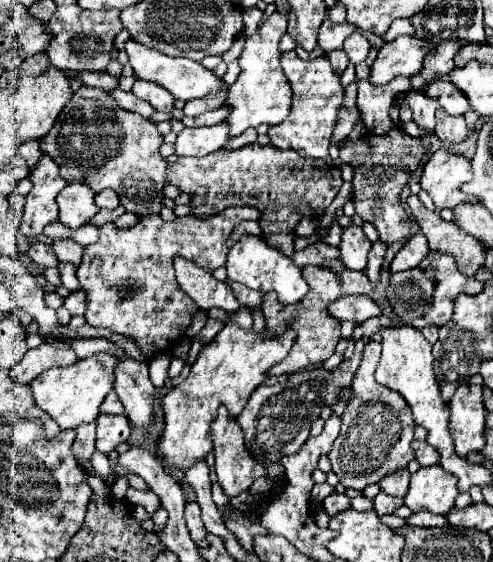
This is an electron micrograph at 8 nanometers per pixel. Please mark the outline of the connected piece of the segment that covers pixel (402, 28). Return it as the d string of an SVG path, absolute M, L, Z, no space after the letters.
M405 18L405 20L395 20L381 38L383 38L385 42L391 42L391 40L395 40L395 38L401 36L401 34L409 34L409 36L411 36L411 22L409 22L407 18Z

